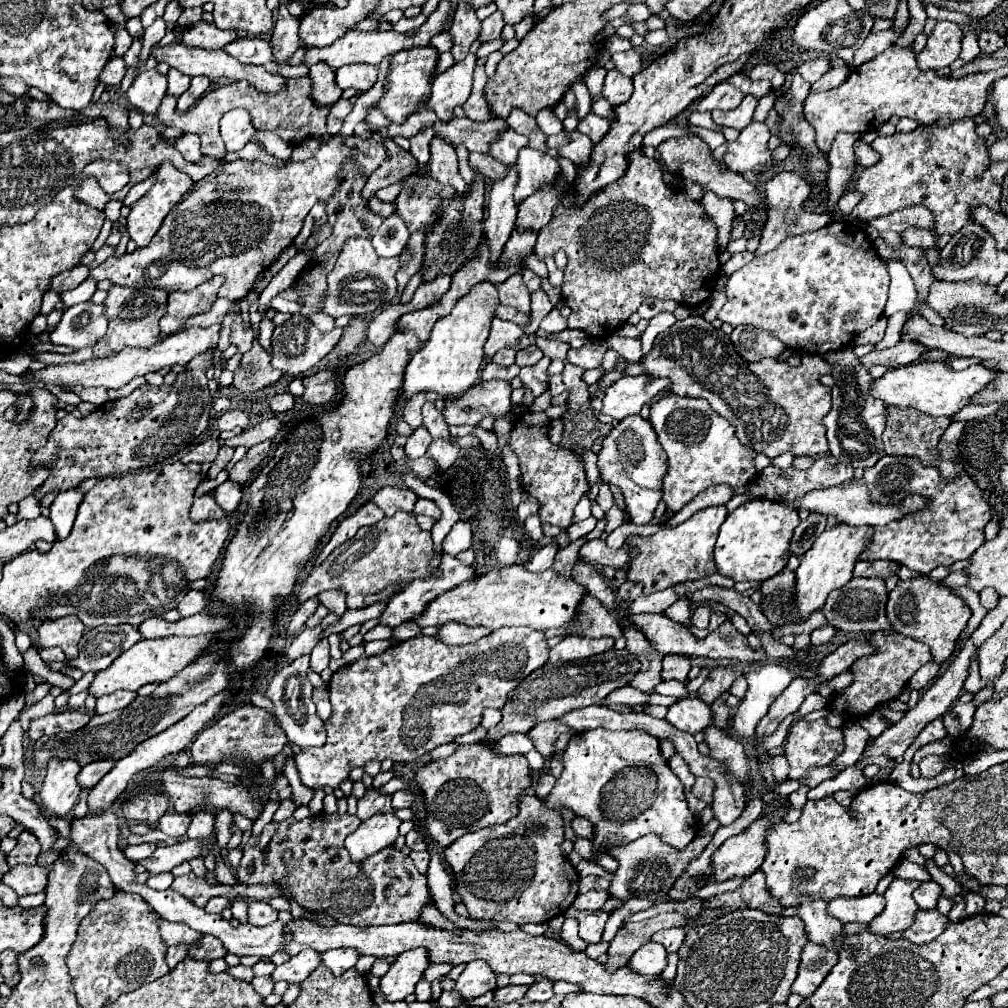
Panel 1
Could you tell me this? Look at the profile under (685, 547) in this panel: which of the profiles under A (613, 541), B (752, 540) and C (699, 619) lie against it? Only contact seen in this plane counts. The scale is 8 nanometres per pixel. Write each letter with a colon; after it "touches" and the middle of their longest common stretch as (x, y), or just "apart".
A: touches (644, 535)
B: touches (715, 544)
C: apart

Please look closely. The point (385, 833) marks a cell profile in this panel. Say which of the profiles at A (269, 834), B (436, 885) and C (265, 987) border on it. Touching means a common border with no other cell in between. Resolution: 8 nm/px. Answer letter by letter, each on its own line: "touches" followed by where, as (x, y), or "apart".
A: touches (364, 859)
B: apart
C: apart

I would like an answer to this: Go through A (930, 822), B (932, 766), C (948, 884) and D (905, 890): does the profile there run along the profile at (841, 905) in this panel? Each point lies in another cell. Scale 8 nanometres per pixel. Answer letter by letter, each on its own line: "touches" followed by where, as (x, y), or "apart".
A: touches (851, 896)
B: apart
C: apart
D: touches (881, 912)

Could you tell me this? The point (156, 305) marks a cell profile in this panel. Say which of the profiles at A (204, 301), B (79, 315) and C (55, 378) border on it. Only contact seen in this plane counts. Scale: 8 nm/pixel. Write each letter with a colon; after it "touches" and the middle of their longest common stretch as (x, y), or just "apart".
A: touches (163, 314)
B: touches (106, 327)
C: touches (127, 346)

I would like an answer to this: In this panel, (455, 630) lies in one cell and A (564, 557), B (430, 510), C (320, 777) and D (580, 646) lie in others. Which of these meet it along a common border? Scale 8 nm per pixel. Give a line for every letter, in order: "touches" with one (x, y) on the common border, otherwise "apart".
A: apart
B: apart
C: touches (460, 644)
D: apart

